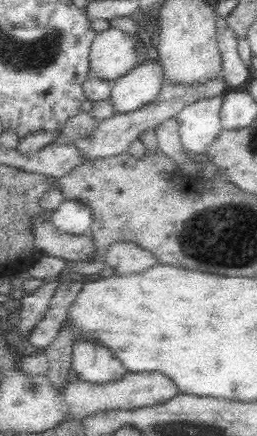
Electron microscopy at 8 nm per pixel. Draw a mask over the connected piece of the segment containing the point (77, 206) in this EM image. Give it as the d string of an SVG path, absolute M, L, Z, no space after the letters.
M64 199L49 214L49 220L59 230L66 233L89 233L92 223L92 211L89 209L89 205L72 199Z

